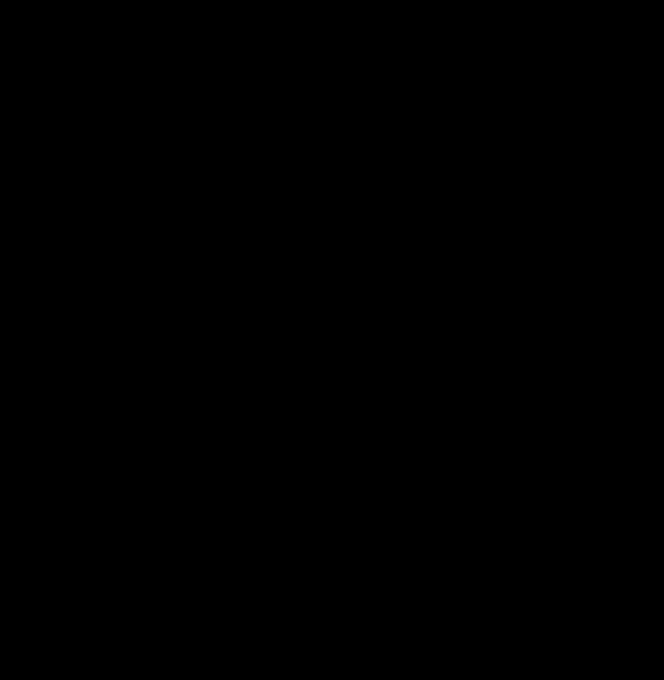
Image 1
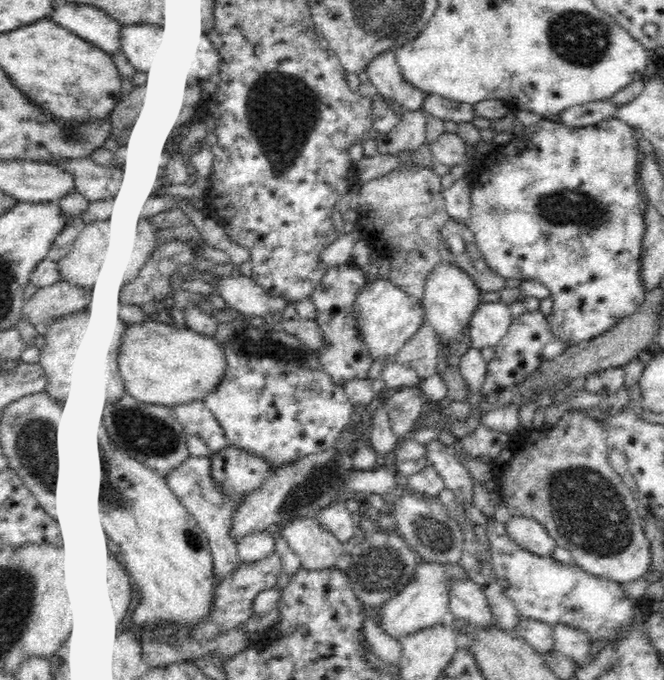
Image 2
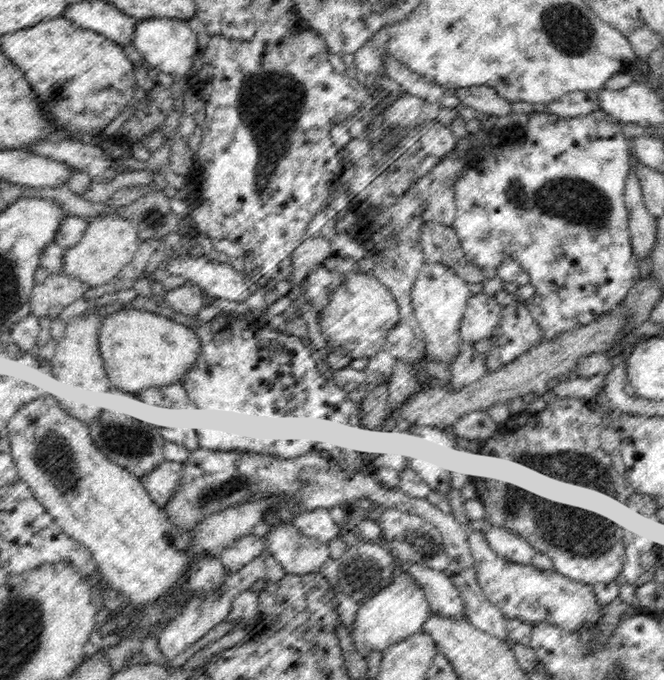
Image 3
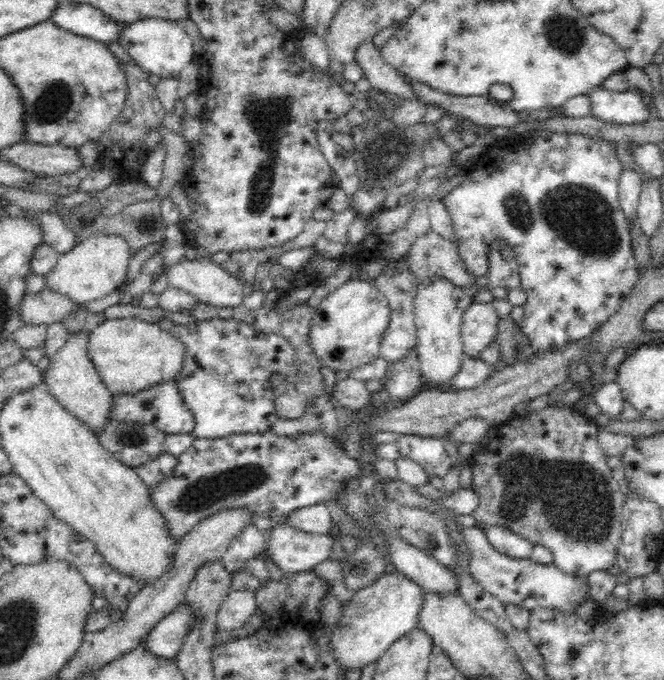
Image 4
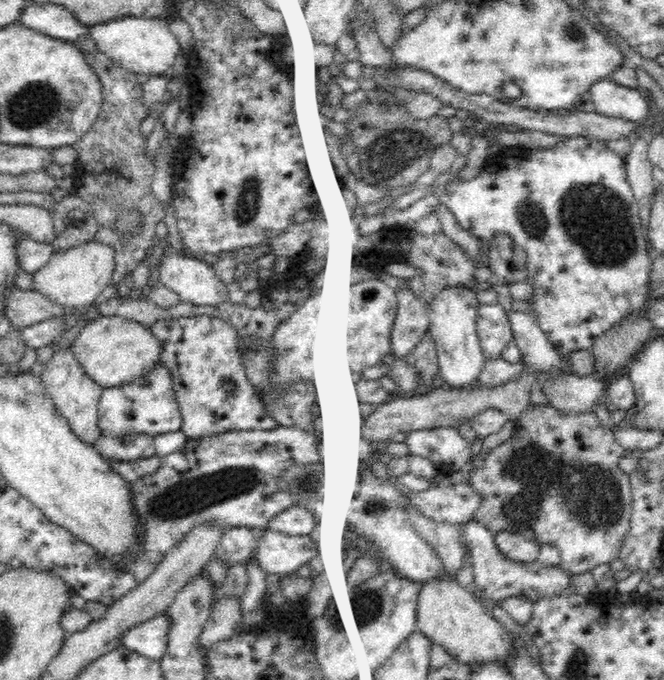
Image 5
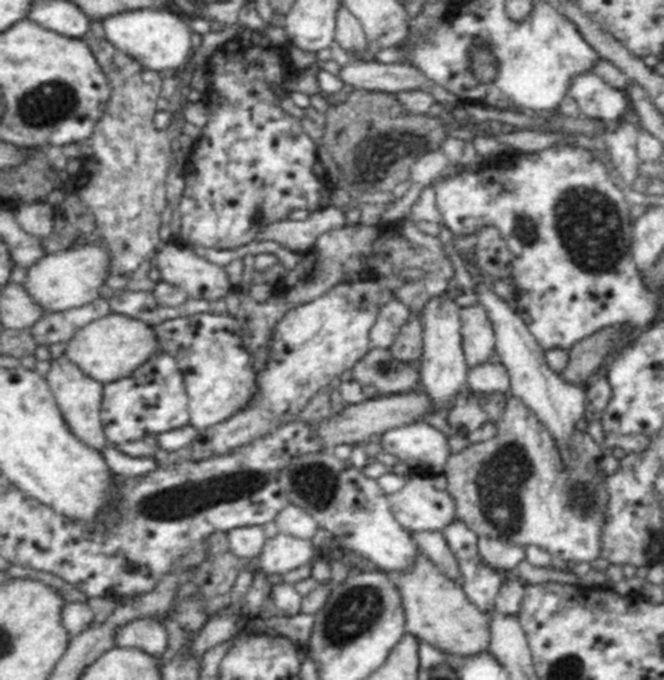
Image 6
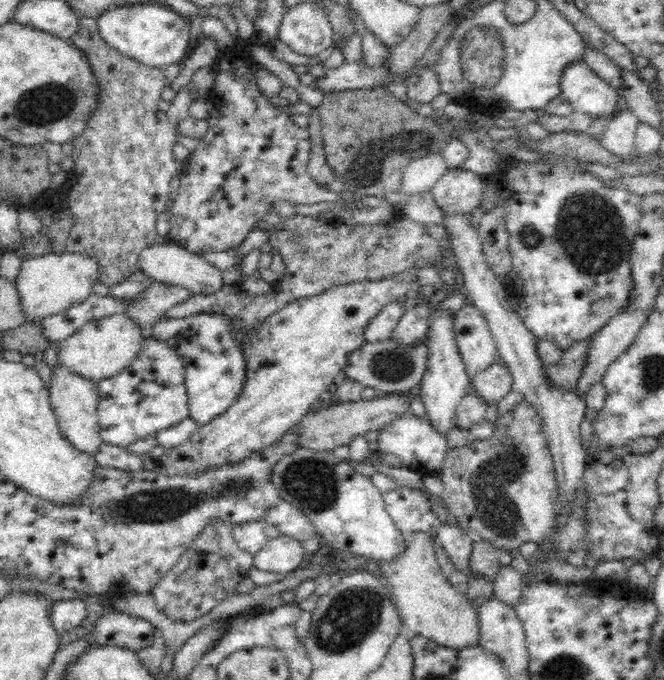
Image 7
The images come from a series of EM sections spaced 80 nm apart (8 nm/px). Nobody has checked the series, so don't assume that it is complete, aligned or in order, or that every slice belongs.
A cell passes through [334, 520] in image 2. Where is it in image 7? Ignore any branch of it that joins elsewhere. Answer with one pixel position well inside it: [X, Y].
[289, 520]

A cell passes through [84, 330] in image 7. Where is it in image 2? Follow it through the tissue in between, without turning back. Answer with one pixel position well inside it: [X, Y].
[162, 364]

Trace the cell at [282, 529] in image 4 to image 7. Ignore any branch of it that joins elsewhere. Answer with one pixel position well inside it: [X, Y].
[284, 555]

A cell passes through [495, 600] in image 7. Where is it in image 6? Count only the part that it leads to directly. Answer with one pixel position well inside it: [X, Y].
[508, 644]

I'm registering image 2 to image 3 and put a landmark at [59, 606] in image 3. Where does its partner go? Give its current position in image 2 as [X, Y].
[42, 590]

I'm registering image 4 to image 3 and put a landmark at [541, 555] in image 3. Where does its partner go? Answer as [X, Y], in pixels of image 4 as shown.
[543, 547]

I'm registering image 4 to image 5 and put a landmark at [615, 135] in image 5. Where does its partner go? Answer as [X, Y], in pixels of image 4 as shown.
[604, 136]

